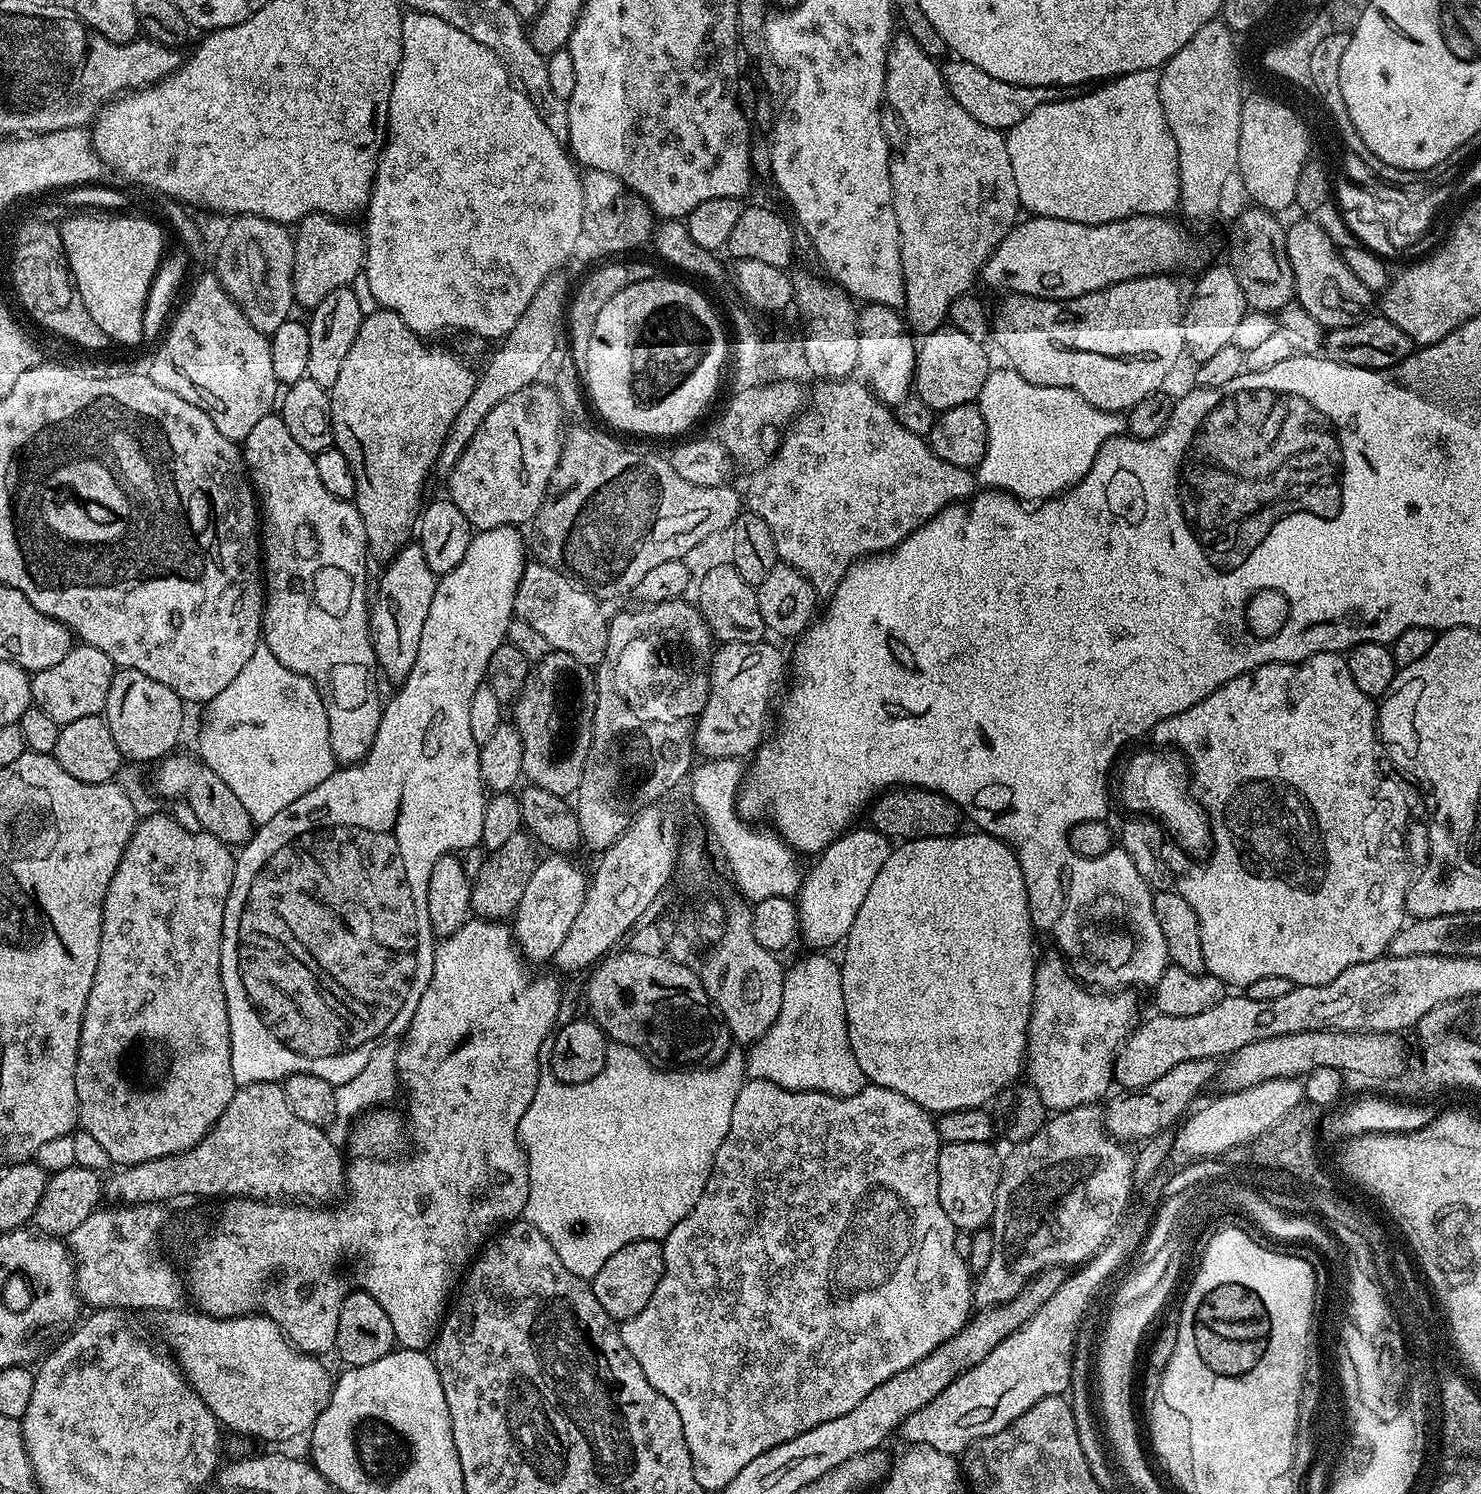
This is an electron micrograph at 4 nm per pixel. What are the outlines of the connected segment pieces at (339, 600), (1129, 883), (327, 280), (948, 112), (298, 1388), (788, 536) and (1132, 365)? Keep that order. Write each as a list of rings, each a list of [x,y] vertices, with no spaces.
[[[270,414],[262,418],[262,422],[254,425],[254,430],[250,430],[248,437],[242,441],[242,455],[255,491],[262,497],[262,571],[266,577],[262,642],[287,670],[308,676],[320,693],[322,704],[325,706],[326,718],[329,719],[330,748],[335,759],[344,766],[356,764],[370,750],[370,746],[374,746],[374,734],[378,734],[378,722],[382,711],[382,696],[380,700],[380,688],[376,685],[376,651],[372,645],[370,627],[370,584],[368,588],[368,568],[364,565],[370,560],[366,526],[352,500],[334,498],[334,494],[330,494],[330,490],[322,486],[322,481],[318,478],[315,455],[302,450],[302,446],[298,446],[298,442],[290,438],[290,430],[286,430],[286,422],[280,415]]]
[[[1113,846],[1098,858],[1077,859],[1066,873],[1066,902],[1062,915],[1050,929],[1056,939],[1059,955],[1063,956],[1072,975],[1085,986],[1103,990],[1109,994],[1117,990],[1155,989],[1158,978],[1169,966],[1166,937],[1158,926],[1158,914],[1154,912],[1154,890],[1138,874],[1130,854],[1119,846]]]
[[[315,212],[299,221],[294,232],[294,270],[292,271],[292,298],[297,305],[311,310],[330,294],[330,290],[347,288],[352,279],[361,275],[366,251],[366,236],[344,218]]]
[[[906,34],[897,35],[888,45],[882,126],[888,140],[894,214],[898,218],[900,235],[903,311],[907,327],[923,338],[945,327],[951,304],[964,296],[975,280],[977,283],[992,251],[1006,238],[1008,231],[1016,227],[1019,212],[1022,212],[1018,182],[1014,182],[1014,170],[1010,167],[1005,133],[988,129],[978,118],[971,117],[947,89],[941,65]]]
[[[199,1310],[184,1311],[165,1311],[161,1315],[164,1317],[160,1320],[160,1332],[172,1347],[171,1355],[184,1373],[184,1379],[227,1431],[229,1428],[232,1432],[245,1432],[260,1440],[292,1440],[303,1432],[304,1435],[311,1433],[312,1424],[326,1406],[334,1383],[333,1373],[324,1369],[323,1359],[293,1348],[270,1316],[249,1314],[219,1320]]]
[[[859,379],[825,380],[815,386],[817,388],[810,392],[810,403],[795,420],[787,425],[788,433],[785,434],[784,441],[781,442],[780,449],[776,452],[776,457],[765,468],[755,469],[757,472],[753,474],[752,481],[748,484],[748,496],[746,492],[746,508],[758,518],[762,518],[766,526],[770,526],[770,534],[774,534],[777,557],[783,563],[798,569],[812,583],[817,594],[830,594],[836,589],[838,582],[842,582],[850,565],[864,559],[865,556],[893,551],[906,537],[914,534],[914,530],[921,528],[926,521],[937,516],[941,510],[957,502],[967,501],[977,491],[978,481],[969,469],[950,466],[950,462],[942,462],[942,458],[938,458],[932,452],[927,439],[921,433],[919,436],[918,433],[911,432],[906,425],[899,424],[895,416],[897,413],[884,404],[871,388],[865,386]]]
[[[1157,274],[1154,276],[1139,276],[1126,282],[1118,282],[1110,285],[1109,288],[1103,288],[1097,292],[1088,292],[1084,296],[1079,296],[1073,300],[1043,300],[1037,296],[1018,296],[1015,294],[1005,295],[1004,301],[1000,304],[1000,309],[994,312],[994,340],[1000,343],[1002,351],[1008,355],[1007,363],[1026,382],[1034,382],[1034,386],[1058,386],[1059,388],[1069,388],[1078,394],[1082,394],[1094,406],[1098,406],[1107,412],[1127,413],[1142,398],[1155,396],[1161,391],[1164,379],[1176,368],[1176,363],[1180,360],[1180,355],[1185,355],[1184,346],[1184,309],[1185,301],[1180,300],[1180,288],[1172,281],[1173,277],[1168,274]]]

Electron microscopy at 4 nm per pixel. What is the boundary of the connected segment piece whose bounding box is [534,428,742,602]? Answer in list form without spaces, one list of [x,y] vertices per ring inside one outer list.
[[[576,428],[563,437],[560,450],[560,461],[552,475],[552,482],[548,486],[548,492],[544,496],[544,505],[537,514],[534,527],[536,527],[536,548],[540,551],[539,559],[552,568],[557,568],[563,573],[571,573],[577,581],[583,582],[590,589],[593,596],[601,601],[612,600],[615,596],[624,596],[635,593],[636,587],[654,566],[671,560],[682,560],[691,550],[701,542],[702,538],[709,537],[715,531],[726,530],[736,523],[742,511],[742,496],[732,489],[732,486],[723,488],[707,488],[706,486],[694,486],[694,482],[686,482],[686,478],[678,478],[671,463],[652,452],[635,452],[632,448],[623,448],[620,444],[612,444],[612,440],[604,432],[595,432],[592,428]]]

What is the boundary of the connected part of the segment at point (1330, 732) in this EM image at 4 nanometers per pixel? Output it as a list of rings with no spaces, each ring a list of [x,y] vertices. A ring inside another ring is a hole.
[[[1315,652],[1310,658],[1295,664],[1263,664],[1261,668],[1255,668],[1252,672],[1247,672],[1230,682],[1226,682],[1221,688],[1214,690],[1214,694],[1202,698],[1202,702],[1190,706],[1190,710],[1182,710],[1170,718],[1159,720],[1155,728],[1152,729],[1150,736],[1151,739],[1154,738],[1160,743],[1156,743],[1157,745],[1171,746],[1186,757],[1190,769],[1192,794],[1195,796],[1195,800],[1204,808],[1212,827],[1214,849],[1210,859],[1203,866],[1196,866],[1198,868],[1193,870],[1192,876],[1177,875],[1174,880],[1175,891],[1179,892],[1182,898],[1186,898],[1186,902],[1190,902],[1190,910],[1194,910],[1194,914],[1198,914],[1198,926],[1202,934],[1202,958],[1204,959],[1205,969],[1211,976],[1221,980],[1225,986],[1232,987],[1233,984],[1236,987],[1233,989],[1236,990],[1247,990],[1254,982],[1258,982],[1258,978],[1290,978],[1293,986],[1322,986],[1326,982],[1334,982],[1334,978],[1338,978],[1338,974],[1342,974],[1342,970],[1376,960],[1388,952],[1394,934],[1398,934],[1406,923],[1404,903],[1408,893],[1410,875],[1408,876],[1406,865],[1388,864],[1388,859],[1395,854],[1396,844],[1400,844],[1404,840],[1404,831],[1408,828],[1408,800],[1404,797],[1403,790],[1390,777],[1384,776],[1383,770],[1380,769],[1380,760],[1376,757],[1376,748],[1378,752],[1377,705],[1374,703],[1373,697],[1362,694],[1362,690],[1358,690],[1357,684],[1354,683],[1354,677],[1350,674],[1348,661],[1341,653]]]

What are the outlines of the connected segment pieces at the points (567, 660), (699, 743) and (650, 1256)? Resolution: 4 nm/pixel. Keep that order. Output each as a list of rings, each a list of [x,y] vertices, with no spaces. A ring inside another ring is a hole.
[[[549,651],[545,660],[531,669],[523,692],[514,701],[515,708],[514,728],[523,754],[524,776],[542,790],[550,790],[550,794],[571,797],[582,782],[582,770],[590,754],[596,709],[593,669],[569,653]]]
[[[721,643],[715,649],[710,669],[710,690],[694,733],[694,748],[699,755],[701,752],[701,757],[709,760],[731,756],[748,758],[764,743],[769,731],[768,719],[774,716],[772,703],[784,680],[784,656],[768,643]]]
[[[635,1240],[622,1246],[618,1254],[610,1254],[610,1258],[606,1258],[606,1266],[602,1266],[602,1270],[592,1276],[590,1283],[594,1298],[598,1298],[602,1310],[606,1310],[612,1320],[623,1322],[646,1310],[646,1302],[650,1302],[654,1290],[658,1290],[663,1273],[663,1243],[658,1240]]]

